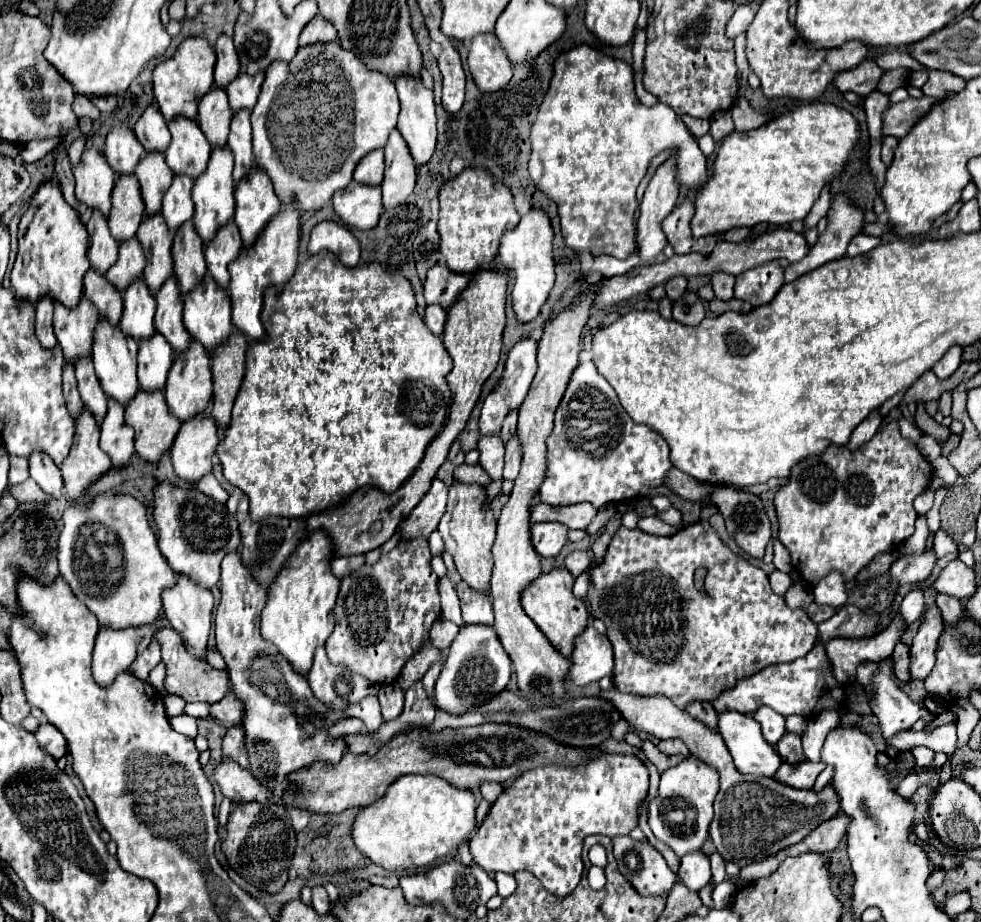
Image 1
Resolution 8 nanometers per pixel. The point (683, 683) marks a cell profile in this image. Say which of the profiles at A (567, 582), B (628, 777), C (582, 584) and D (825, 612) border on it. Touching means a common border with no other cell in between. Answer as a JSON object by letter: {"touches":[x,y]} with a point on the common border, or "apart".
{"A":{"touches":[588,607]},"B":"apart","C":{"touches":[590,582]},"D":{"touches":[810,617]}}

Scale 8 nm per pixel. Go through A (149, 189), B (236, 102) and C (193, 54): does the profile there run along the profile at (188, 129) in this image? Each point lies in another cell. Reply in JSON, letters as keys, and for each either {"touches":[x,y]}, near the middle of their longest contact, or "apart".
{"A":{"touches":[166,164]},"B":"apart","C":{"touches":[182,117]}}

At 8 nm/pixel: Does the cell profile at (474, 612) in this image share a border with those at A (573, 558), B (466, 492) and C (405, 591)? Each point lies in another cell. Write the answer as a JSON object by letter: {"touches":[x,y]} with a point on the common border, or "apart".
{"A":"apart","B":{"touches":[473,589]},"C":"apart"}

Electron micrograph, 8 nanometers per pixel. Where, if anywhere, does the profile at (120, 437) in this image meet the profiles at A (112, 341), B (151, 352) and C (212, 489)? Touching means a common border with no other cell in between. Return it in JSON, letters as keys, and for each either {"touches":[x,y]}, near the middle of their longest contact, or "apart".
{"A":{"touches":[118,404]},"B":"apart","C":"apart"}

